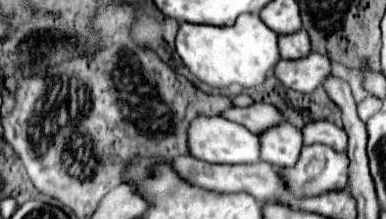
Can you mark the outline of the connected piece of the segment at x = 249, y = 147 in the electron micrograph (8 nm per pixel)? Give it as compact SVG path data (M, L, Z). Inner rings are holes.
M196 117L188 129L190 141L190 155L210 163L256 163L260 161L260 145L258 137L244 129L238 123L232 123L224 117Z

